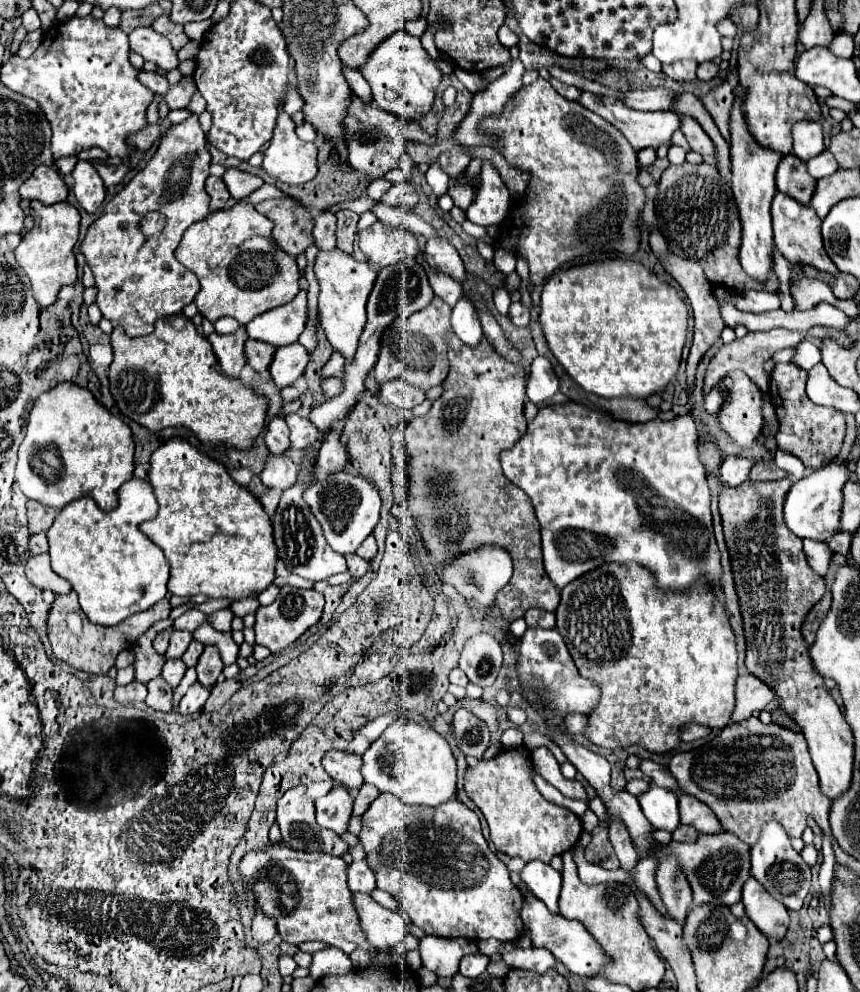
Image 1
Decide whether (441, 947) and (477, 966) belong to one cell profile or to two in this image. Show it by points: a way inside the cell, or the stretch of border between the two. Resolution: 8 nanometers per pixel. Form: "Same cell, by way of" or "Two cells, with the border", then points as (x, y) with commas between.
Two cells, with the border (458, 973), (461, 960), (466, 955), (477, 955), (480, 953)

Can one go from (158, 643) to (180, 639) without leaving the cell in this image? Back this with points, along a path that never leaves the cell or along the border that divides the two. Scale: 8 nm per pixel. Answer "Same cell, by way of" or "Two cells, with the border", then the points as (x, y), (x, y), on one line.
Two cells, with the border (164, 655), (167, 651), (173, 630)

